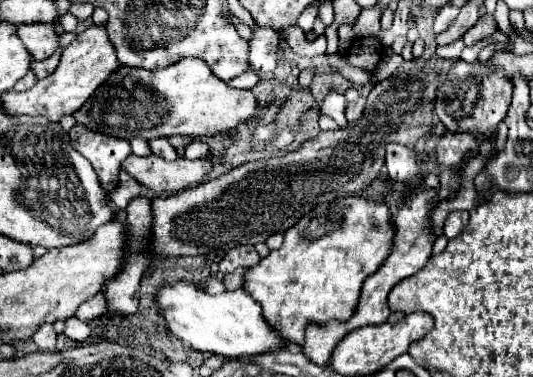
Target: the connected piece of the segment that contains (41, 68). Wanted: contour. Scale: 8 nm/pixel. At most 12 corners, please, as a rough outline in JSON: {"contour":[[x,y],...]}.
{"contour":[[60,50],[46,60],[34,60],[32,72],[38,80],[56,70]]}

